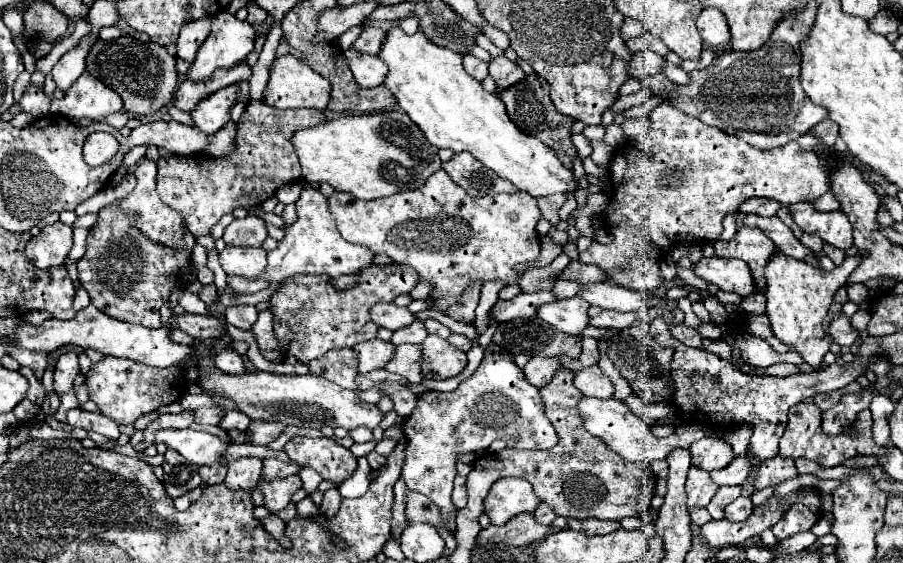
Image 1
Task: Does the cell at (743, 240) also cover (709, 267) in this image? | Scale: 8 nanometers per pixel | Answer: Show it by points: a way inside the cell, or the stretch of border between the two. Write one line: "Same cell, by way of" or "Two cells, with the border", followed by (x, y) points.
Two cells, with the border (716, 256), (740, 259), (746, 262), (750, 272), (753, 274), (757, 291)

